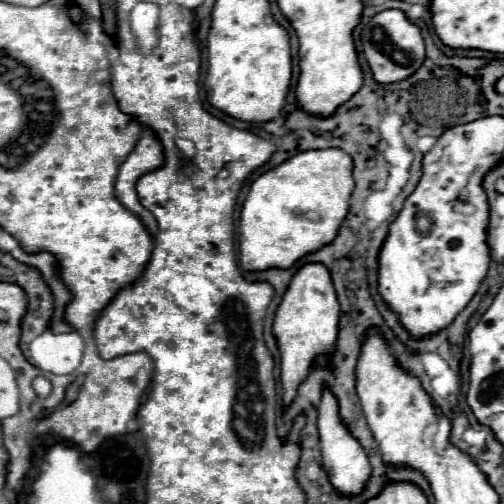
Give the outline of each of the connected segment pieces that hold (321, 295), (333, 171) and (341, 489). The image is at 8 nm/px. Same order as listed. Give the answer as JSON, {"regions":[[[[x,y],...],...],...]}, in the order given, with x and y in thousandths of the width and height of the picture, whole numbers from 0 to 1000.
{"regions":[[[[603,522],[575,554],[575,565],[544,629],[544,665],[556,692],[556,752],[563,768],[563,804],[583,792],[591,764],[611,744],[611,732],[619,728],[627,708],[663,696],[663,673],[671,665],[671,617],[675,609],[655,538],[639,522]]],[[[611,296],[595,300],[544,335],[516,347],[480,407],[476,423],[476,526],[488,538],[520,538],[532,530],[575,530],[607,502],[663,474],[690,419],[690,391],[702,375],[698,315],[679,296]]],[[[647,768],[639,780],[639,800],[631,812],[631,855],[635,855],[635,887],[643,907],[643,931],[655,946],[655,958],[675,982],[706,982],[718,974],[722,958],[734,946],[734,919],[714,875],[694,859],[694,851],[679,839],[675,808],[667,784]]]]}

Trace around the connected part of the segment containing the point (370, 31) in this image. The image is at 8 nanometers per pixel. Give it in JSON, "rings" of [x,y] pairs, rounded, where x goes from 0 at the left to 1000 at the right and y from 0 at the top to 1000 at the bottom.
{"rings":[[[770,18],[738,34],[738,42],[718,58],[718,89],[730,129],[750,165],[786,165],[821,149],[845,117],[841,73],[829,50],[810,42],[794,18]]]}

